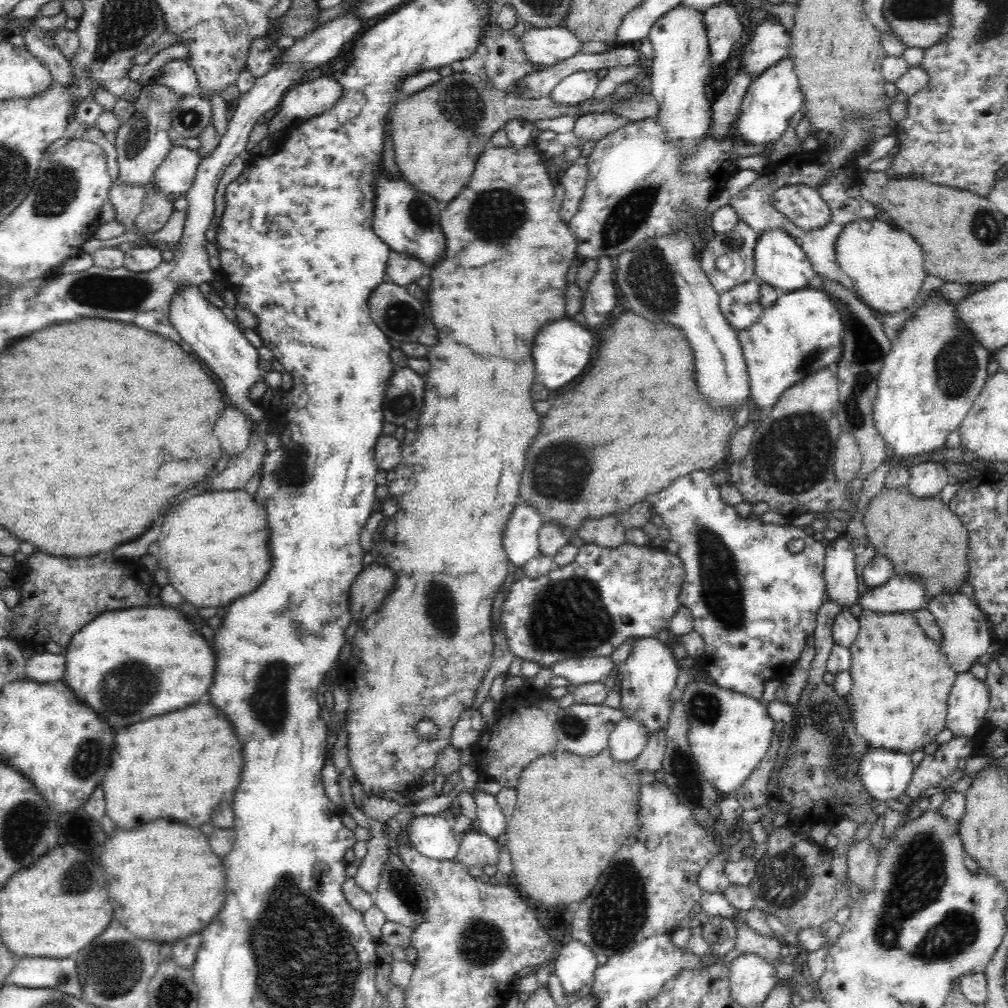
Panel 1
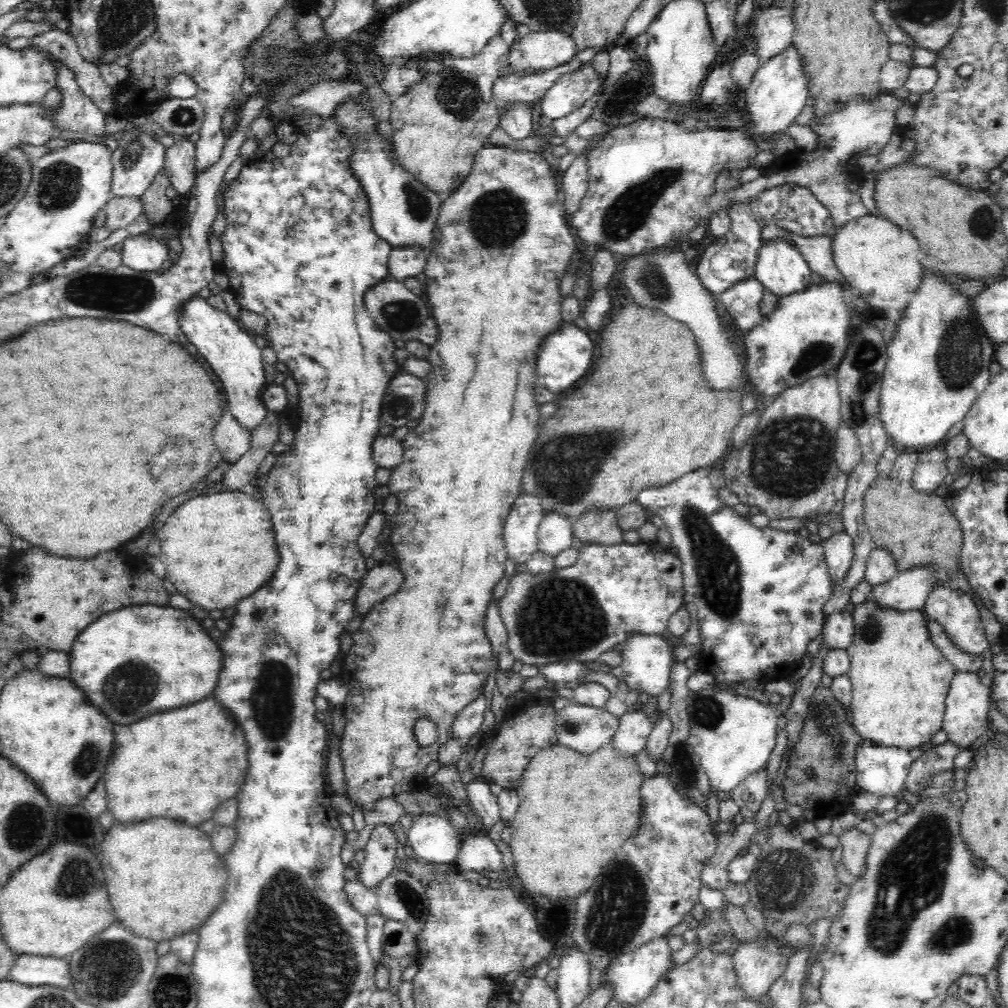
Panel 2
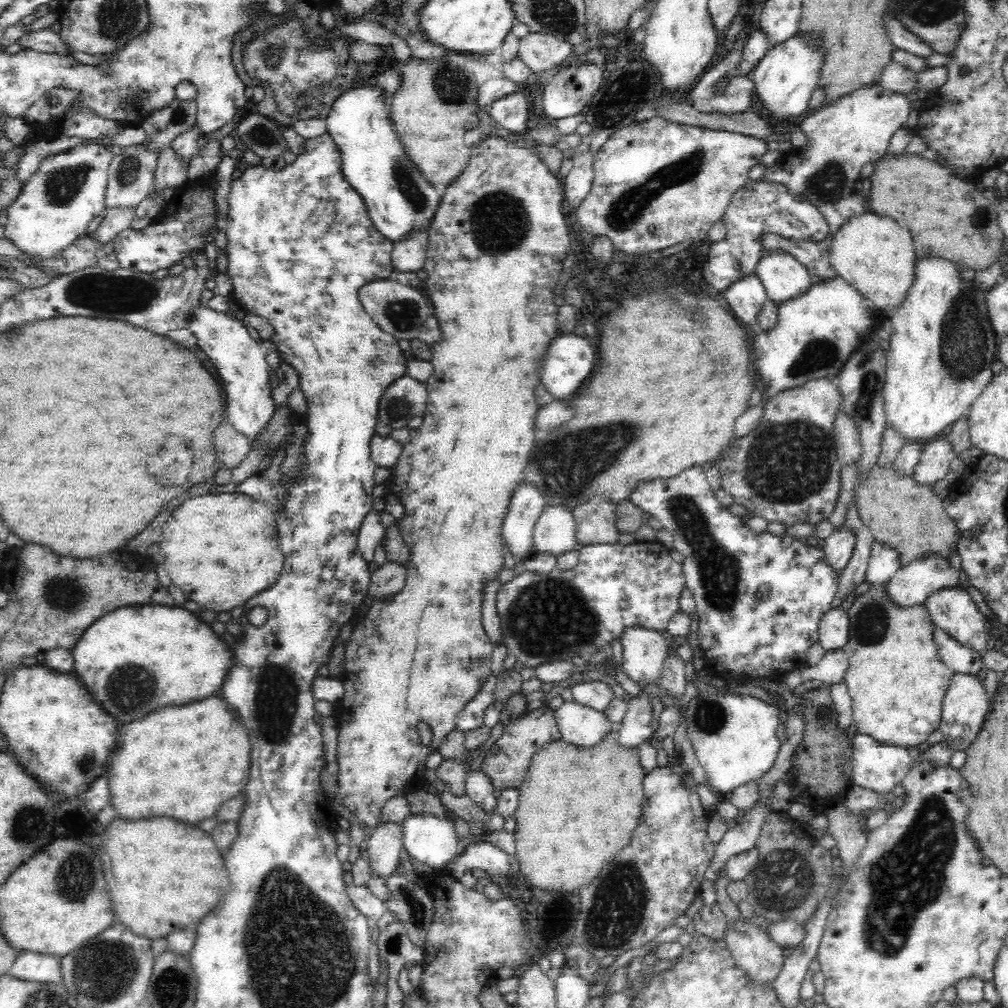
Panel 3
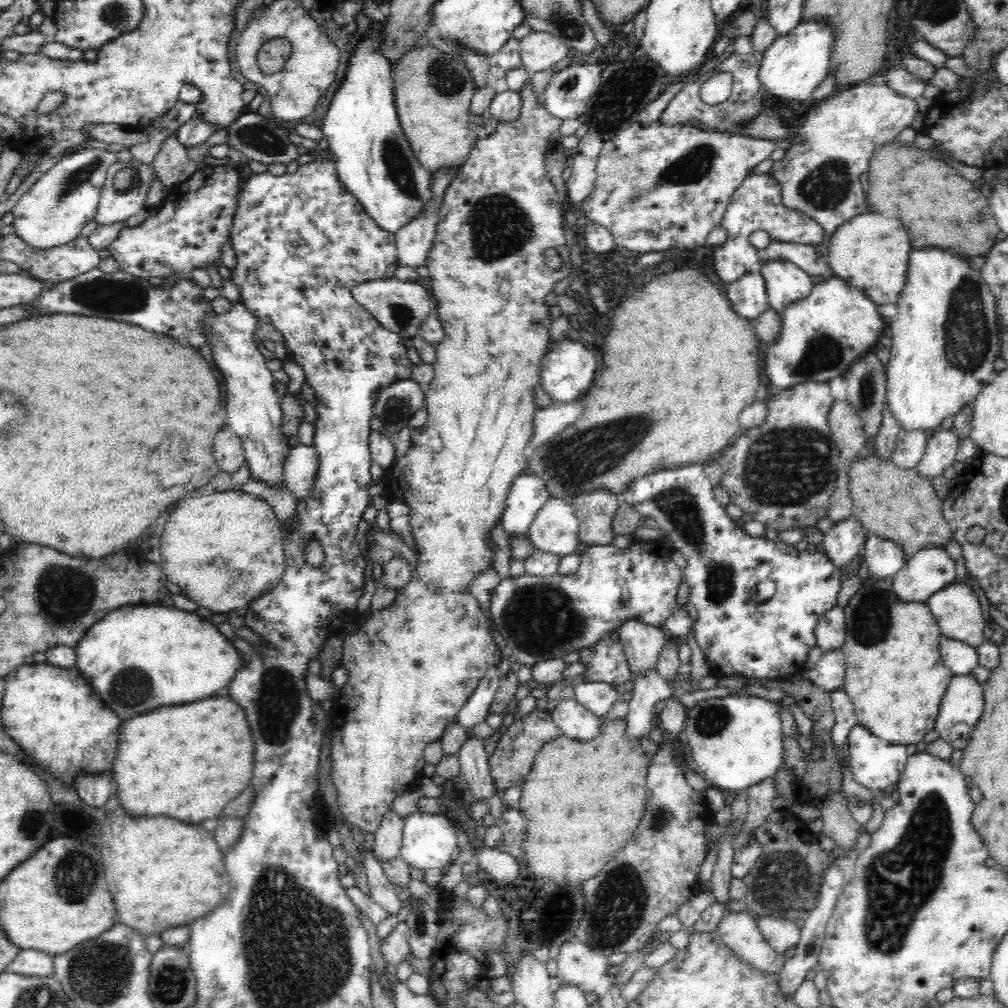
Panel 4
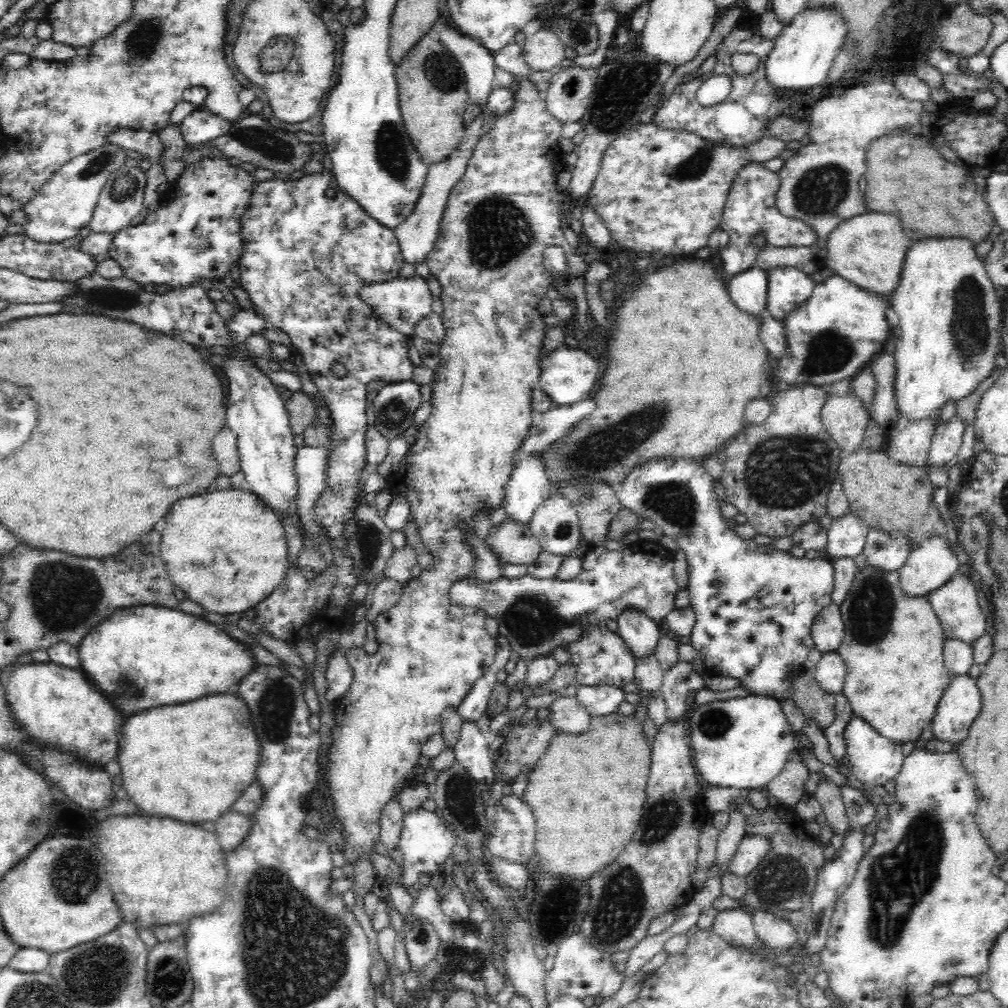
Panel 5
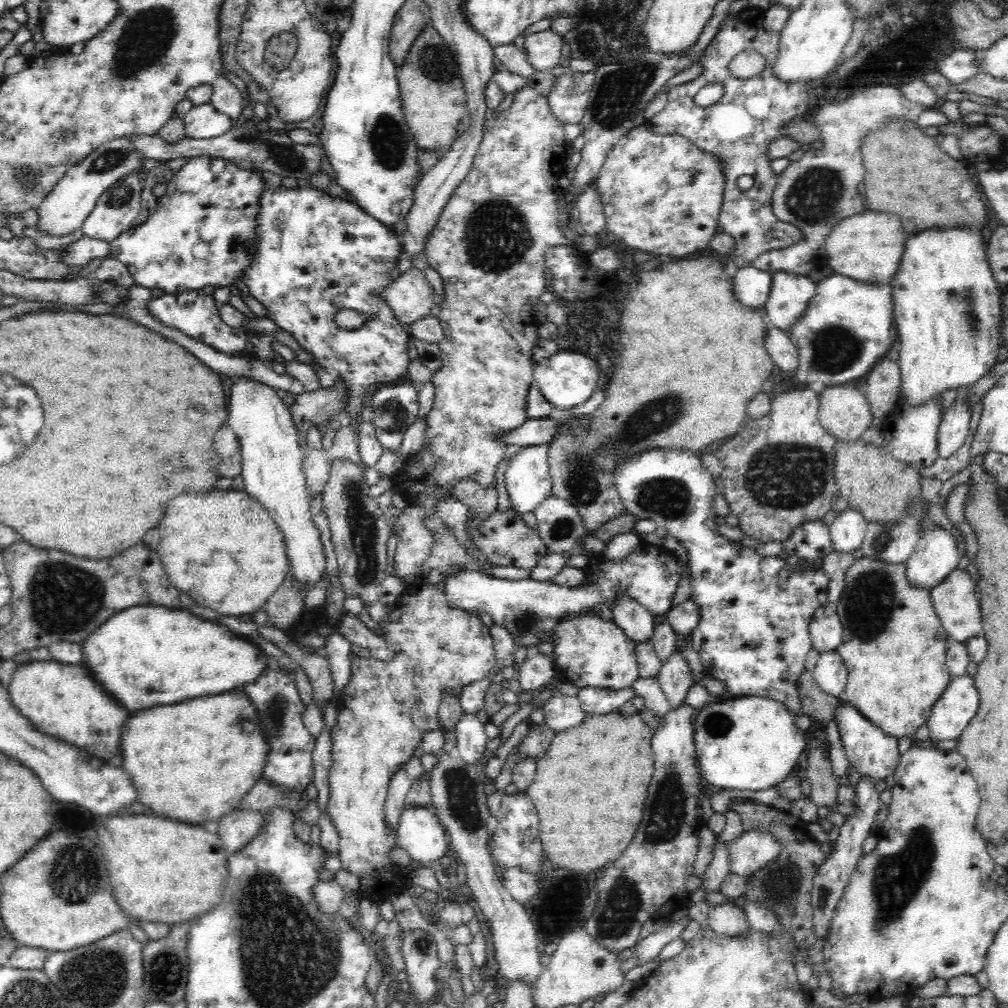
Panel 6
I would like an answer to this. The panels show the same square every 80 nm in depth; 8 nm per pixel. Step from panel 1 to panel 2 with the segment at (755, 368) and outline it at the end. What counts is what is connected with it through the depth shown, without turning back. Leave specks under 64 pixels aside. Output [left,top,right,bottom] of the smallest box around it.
[742,282,862,402]

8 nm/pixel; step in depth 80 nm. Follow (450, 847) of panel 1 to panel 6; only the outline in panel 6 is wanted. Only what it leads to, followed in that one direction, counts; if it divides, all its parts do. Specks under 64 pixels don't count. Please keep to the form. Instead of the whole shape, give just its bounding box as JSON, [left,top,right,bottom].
[394,804,448,866]

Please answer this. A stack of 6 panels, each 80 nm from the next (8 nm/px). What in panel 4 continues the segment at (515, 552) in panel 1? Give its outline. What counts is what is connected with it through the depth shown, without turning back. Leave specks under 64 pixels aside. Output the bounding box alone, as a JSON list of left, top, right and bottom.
[501,468,550,537]

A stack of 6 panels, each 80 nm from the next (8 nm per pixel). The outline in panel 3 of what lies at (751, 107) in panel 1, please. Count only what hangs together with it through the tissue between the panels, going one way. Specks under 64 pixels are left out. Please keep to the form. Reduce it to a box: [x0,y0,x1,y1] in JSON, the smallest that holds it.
[751,32,823,120]

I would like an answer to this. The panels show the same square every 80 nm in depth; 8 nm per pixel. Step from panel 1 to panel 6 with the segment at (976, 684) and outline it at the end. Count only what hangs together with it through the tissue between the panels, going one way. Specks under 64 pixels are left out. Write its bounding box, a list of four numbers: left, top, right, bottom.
[926,675,979,746]

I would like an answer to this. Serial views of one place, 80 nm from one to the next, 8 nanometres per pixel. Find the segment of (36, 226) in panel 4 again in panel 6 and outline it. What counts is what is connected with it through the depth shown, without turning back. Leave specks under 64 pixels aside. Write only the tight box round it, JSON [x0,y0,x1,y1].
[37,136,147,236]

